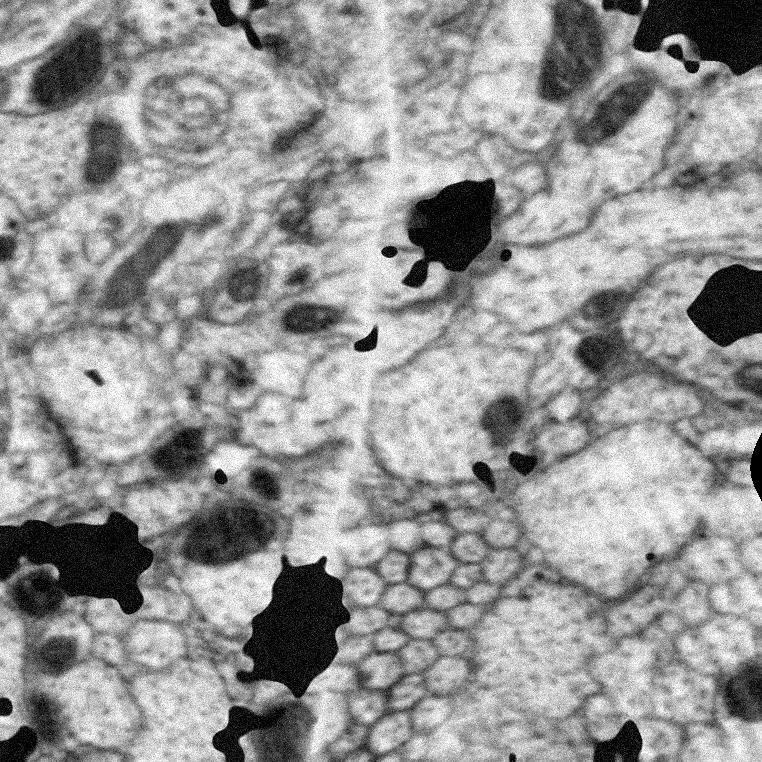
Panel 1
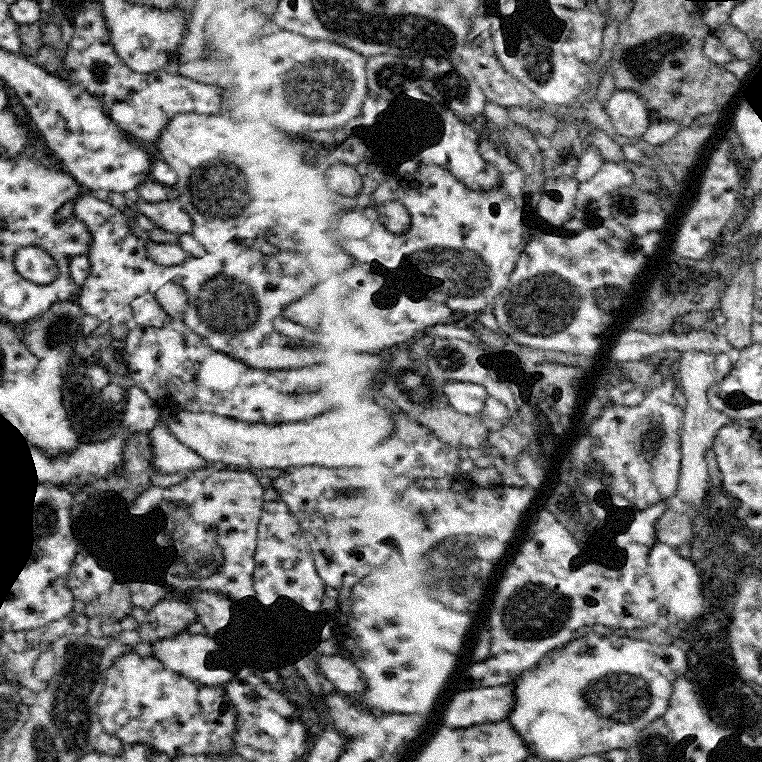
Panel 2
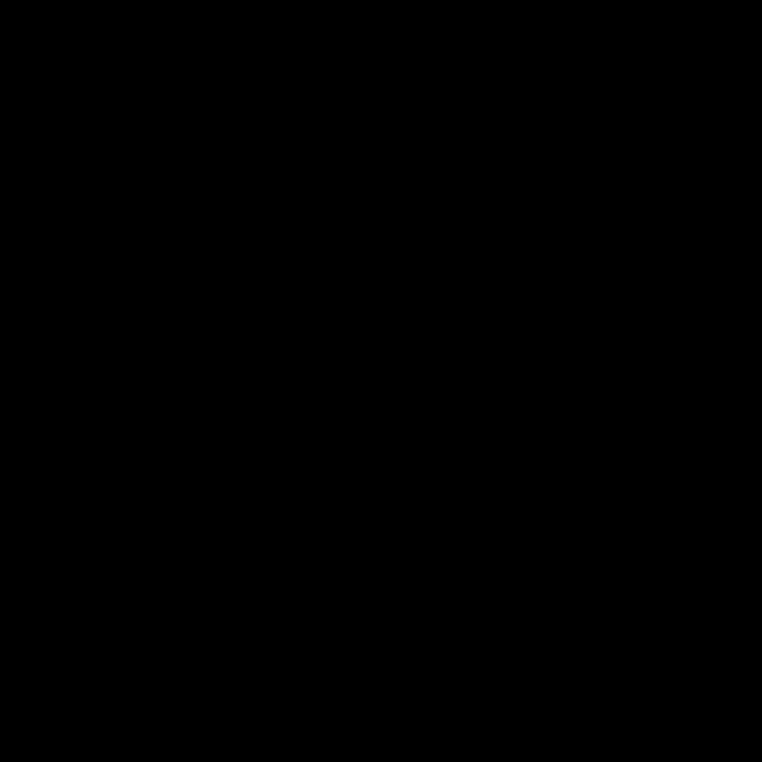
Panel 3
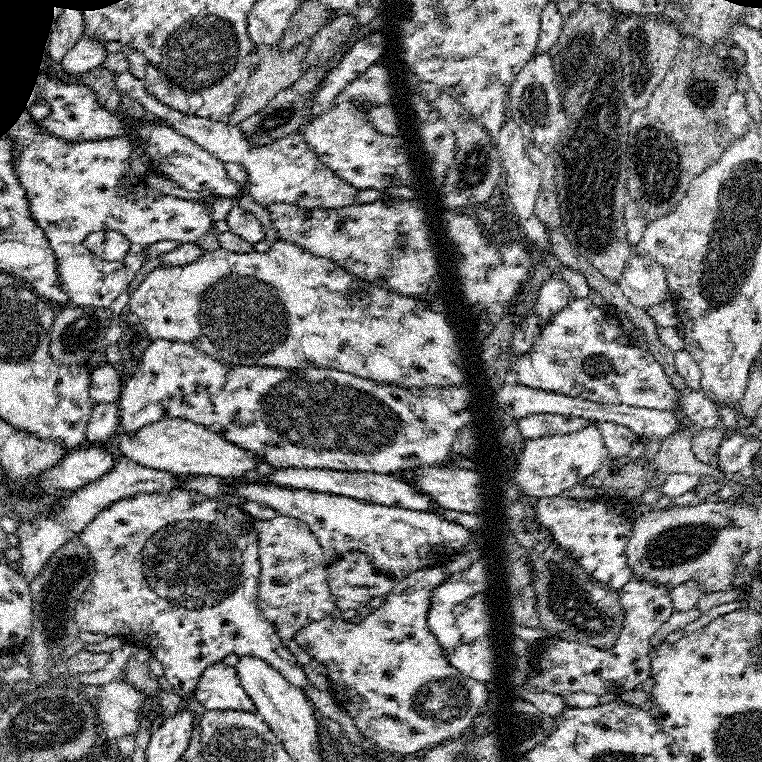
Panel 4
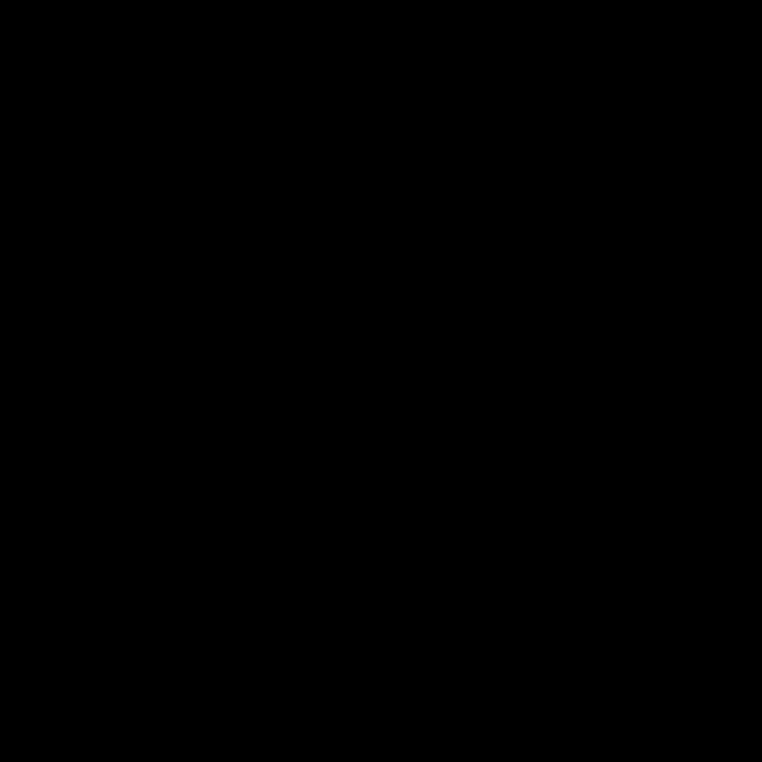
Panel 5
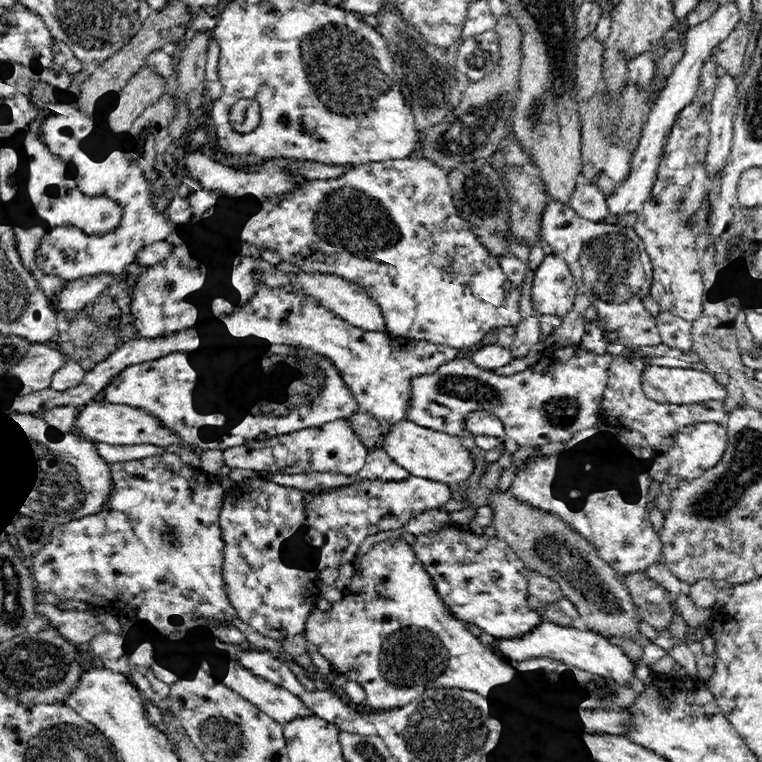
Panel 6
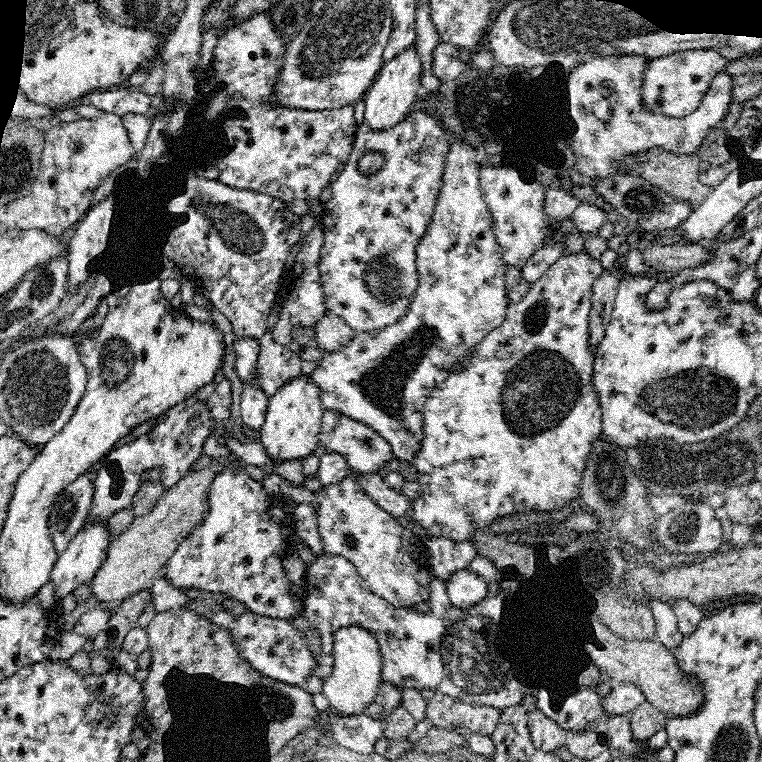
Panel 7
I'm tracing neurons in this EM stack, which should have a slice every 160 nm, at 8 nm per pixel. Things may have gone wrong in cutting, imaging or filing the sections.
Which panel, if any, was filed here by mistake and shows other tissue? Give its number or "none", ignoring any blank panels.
1

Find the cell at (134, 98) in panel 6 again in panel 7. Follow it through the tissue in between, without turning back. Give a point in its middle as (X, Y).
(676, 173)

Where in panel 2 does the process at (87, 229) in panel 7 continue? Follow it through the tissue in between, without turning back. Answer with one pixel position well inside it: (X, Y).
(197, 656)

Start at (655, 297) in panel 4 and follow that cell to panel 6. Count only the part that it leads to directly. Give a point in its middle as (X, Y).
(681, 88)

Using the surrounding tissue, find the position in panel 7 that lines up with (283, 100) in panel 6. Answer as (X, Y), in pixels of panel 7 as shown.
(661, 344)

